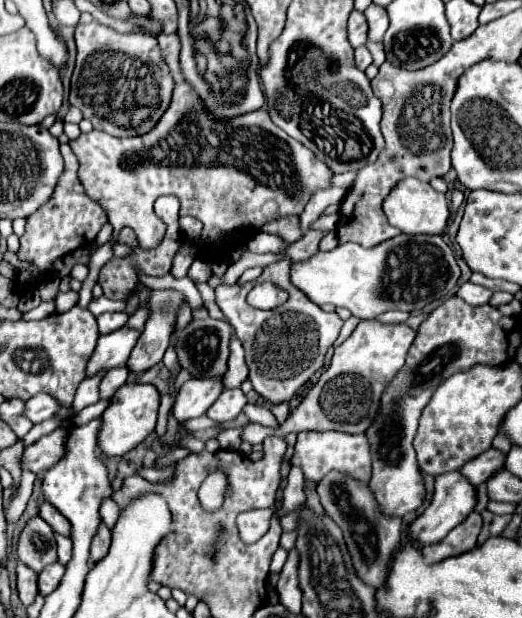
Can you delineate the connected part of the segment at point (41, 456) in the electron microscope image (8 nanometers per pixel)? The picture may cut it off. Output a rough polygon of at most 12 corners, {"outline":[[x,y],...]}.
{"outline":[[68,430],[24,448],[20,468],[38,474],[64,454]]}

